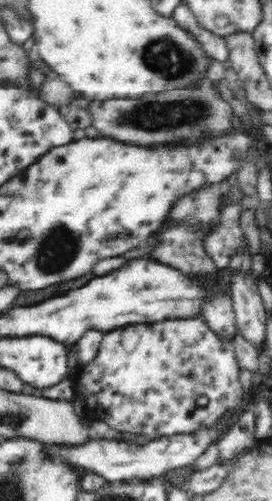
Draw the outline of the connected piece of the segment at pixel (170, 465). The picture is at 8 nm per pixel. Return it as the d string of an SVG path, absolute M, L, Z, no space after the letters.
M225 420L215 429L209 431L199 431L195 434L179 434L172 436L161 436L151 439L147 443L139 445L113 440L93 440L84 446L57 446L53 445L50 453L57 457L64 457L65 461L73 465L80 465L93 474L100 475L110 483L144 482L155 478L163 479L166 473L179 469L179 467L189 467L205 451L207 446L217 443L218 430L221 430Z

